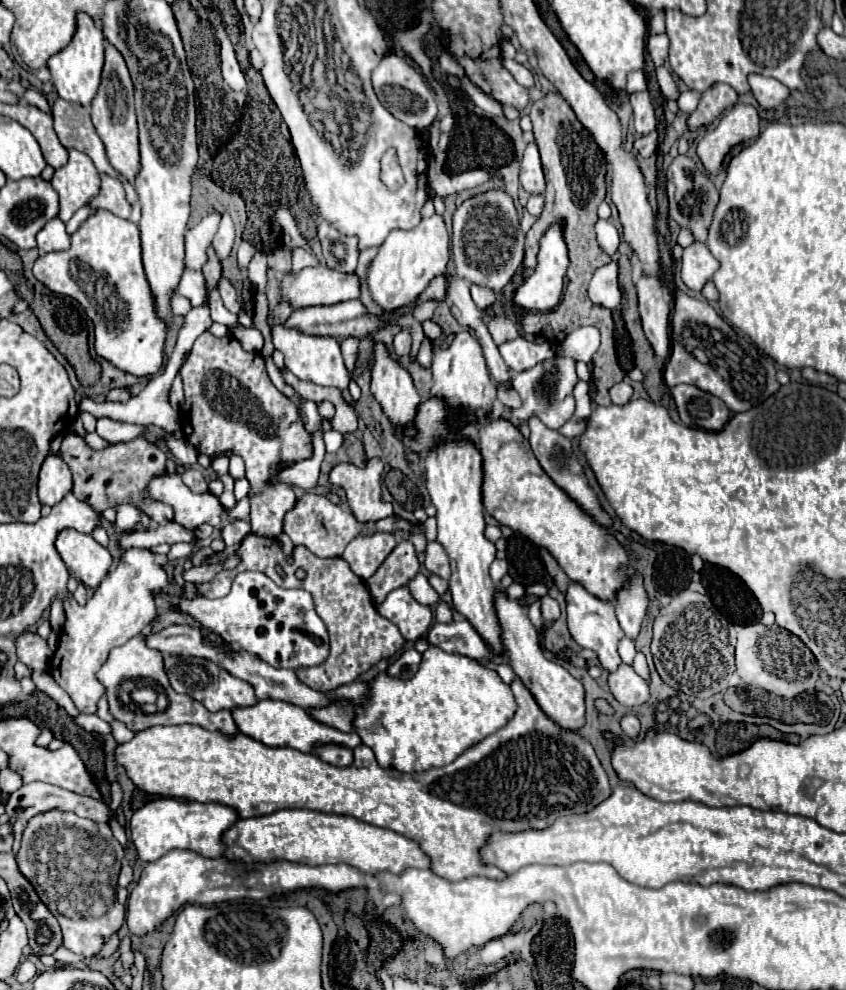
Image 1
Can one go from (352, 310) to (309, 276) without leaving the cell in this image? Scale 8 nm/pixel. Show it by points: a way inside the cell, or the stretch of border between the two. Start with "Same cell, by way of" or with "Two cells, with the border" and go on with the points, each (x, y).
Two cells, with the border (294, 311), (305, 308), (319, 308), (321, 306), (337, 305), (342, 304), (344, 301), (359, 299)

